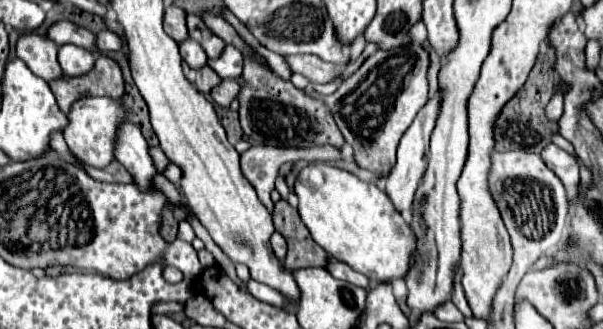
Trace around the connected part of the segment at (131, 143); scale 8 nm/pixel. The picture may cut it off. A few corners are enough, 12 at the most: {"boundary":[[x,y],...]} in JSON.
{"boundary":[[130,120],[118,126],[114,158],[152,190],[148,144]]}

